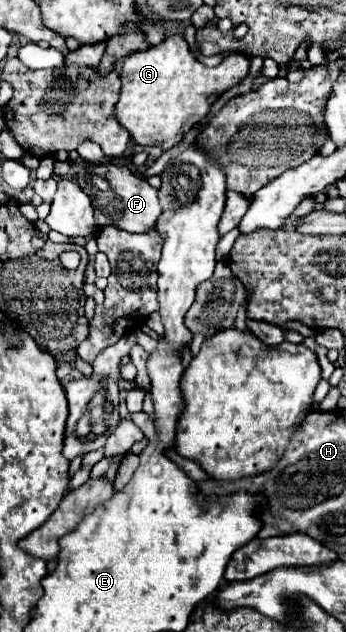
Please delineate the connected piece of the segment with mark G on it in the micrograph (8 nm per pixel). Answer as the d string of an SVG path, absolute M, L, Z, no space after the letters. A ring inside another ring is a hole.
M169 36L161 44L133 52L125 58L121 68L123 88L115 106L115 116L137 144L167 150L181 142L183 134L205 118L219 94L239 84L247 72L249 58L243 54L227 54L219 66L207 68L191 56L183 36ZM157 102L163 106L155 112Z

